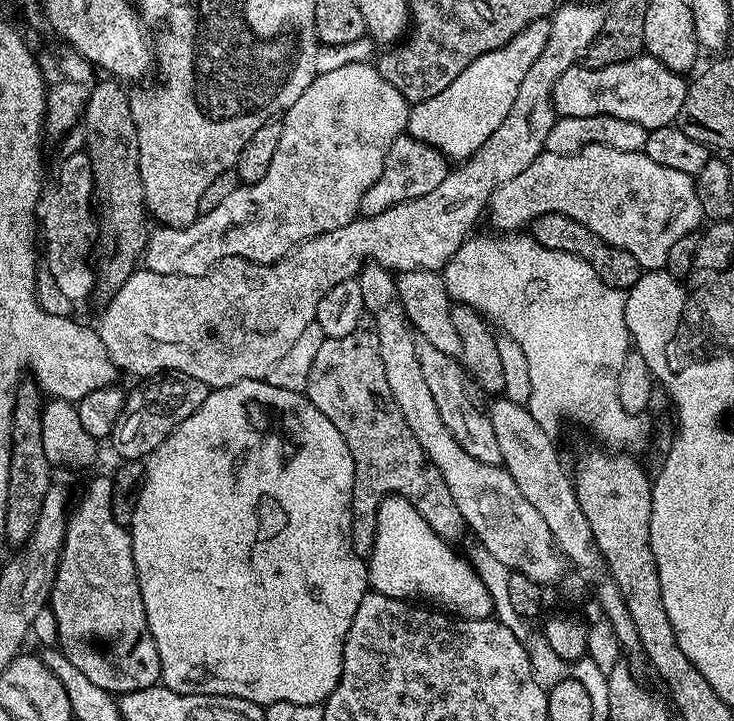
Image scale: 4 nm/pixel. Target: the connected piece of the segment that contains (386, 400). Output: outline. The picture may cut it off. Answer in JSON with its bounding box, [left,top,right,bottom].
[306,330,466,557]

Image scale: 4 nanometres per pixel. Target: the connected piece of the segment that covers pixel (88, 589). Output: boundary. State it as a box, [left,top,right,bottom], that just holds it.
[50,476,161,694]

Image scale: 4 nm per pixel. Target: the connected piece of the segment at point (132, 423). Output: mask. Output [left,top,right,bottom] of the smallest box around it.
[110,372,209,461]

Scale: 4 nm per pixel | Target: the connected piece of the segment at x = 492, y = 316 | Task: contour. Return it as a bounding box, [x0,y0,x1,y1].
[442,235,630,400]

